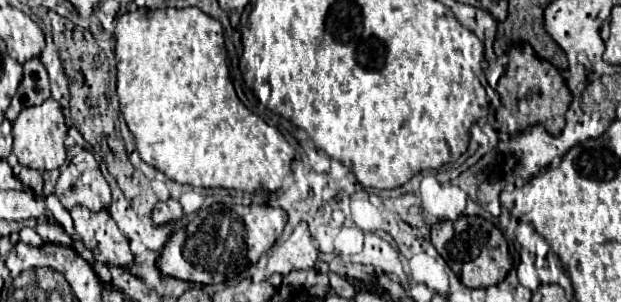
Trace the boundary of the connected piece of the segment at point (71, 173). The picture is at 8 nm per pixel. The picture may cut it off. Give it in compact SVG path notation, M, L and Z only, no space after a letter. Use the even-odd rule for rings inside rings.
M80 151L60 173L56 195L66 209L86 205L92 211L100 211L110 205L110 187L90 151Z

